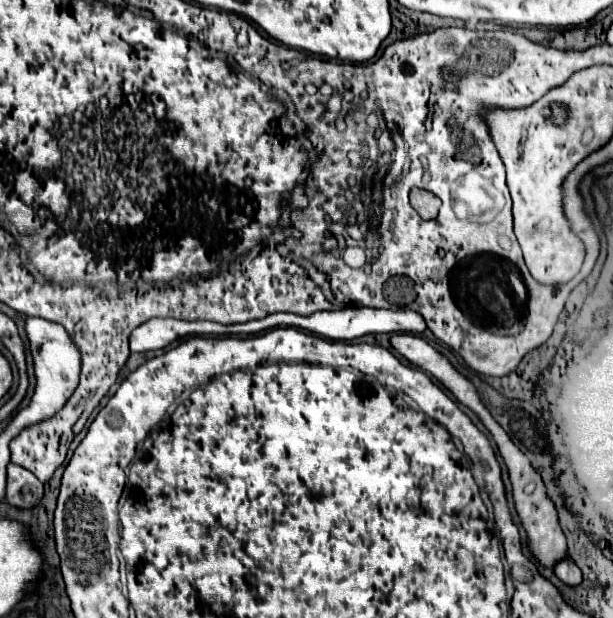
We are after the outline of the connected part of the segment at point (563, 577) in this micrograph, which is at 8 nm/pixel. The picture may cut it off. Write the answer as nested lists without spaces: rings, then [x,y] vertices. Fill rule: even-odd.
[[[562,559],[562,561],[554,567],[554,573],[556,573],[556,577],[558,577],[562,583],[566,583],[566,585],[570,585],[570,587],[576,587],[576,585],[582,583],[582,573],[580,573],[580,569],[572,563],[572,559]]]

